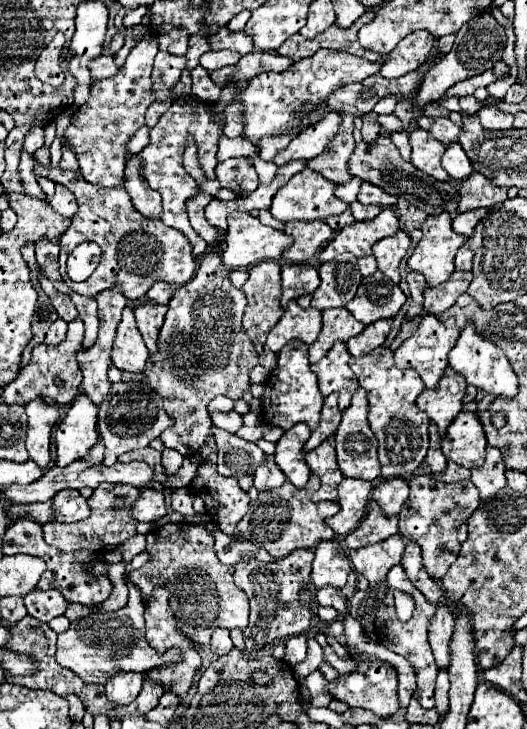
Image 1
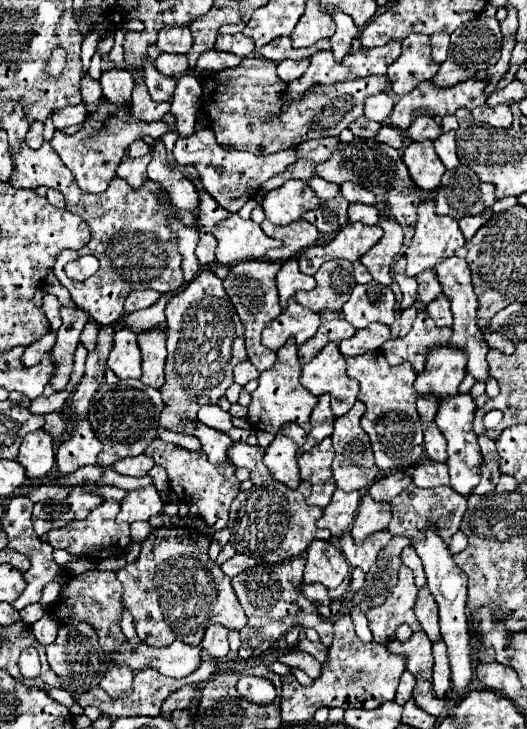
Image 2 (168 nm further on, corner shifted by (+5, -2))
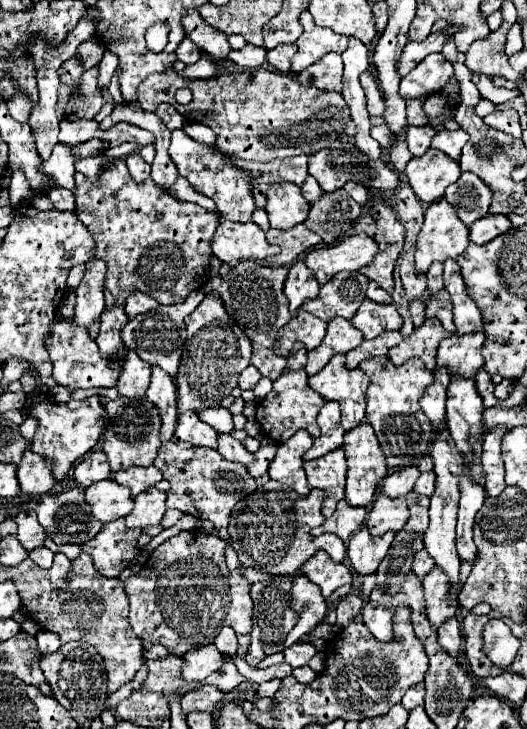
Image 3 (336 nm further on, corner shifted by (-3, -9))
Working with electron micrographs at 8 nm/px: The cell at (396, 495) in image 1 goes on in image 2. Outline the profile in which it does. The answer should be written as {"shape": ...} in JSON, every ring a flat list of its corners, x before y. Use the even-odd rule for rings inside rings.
{"shape":[[393,472,381,480,375,480,369,488,369,494,375,502,391,502,395,496,399,496,407,486,411,484,411,478,403,472]]}

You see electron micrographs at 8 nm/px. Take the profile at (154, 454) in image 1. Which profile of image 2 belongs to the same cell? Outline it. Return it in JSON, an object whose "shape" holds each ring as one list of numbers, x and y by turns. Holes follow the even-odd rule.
{"shape":[[139,454,139,456,133,456,133,458,121,458,113,464,115,472,119,474,127,474,127,476,145,476,151,468,153,468,153,458,145,456,145,454]]}

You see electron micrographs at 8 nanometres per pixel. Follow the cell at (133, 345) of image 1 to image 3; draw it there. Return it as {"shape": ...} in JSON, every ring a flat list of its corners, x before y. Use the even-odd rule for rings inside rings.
{"shape":[[129,351,127,361,123,365,121,379,117,383,119,395,129,399,143,397,149,387,149,377,151,377,151,365,145,363,135,351]]}

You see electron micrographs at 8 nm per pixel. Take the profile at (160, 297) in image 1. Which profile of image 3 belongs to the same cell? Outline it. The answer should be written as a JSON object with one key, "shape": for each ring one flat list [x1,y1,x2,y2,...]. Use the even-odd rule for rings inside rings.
{"shape":[[131,293,129,297,127,297,127,301,125,301,125,313,127,313,127,317,131,319,131,317,135,317,135,315,139,315,139,313,147,313,147,311,151,311,151,309,155,309,159,303,155,301,155,299,151,299,149,295,145,295,145,293]]}

